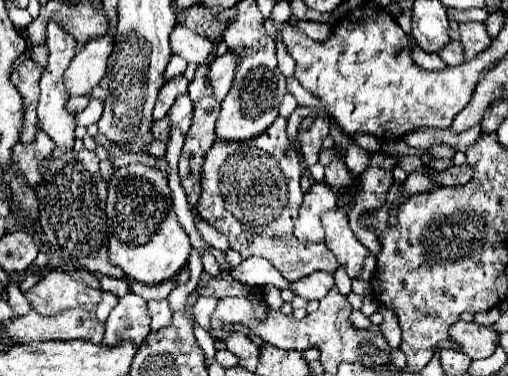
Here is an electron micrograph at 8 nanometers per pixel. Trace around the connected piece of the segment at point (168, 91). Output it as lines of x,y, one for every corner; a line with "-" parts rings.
180,74
180,76
174,76
166,82
166,86
162,88
160,96
158,96
158,102
156,102
156,120
158,118
164,118
168,114
168,110
172,108
174,100
180,96
180,94
186,94
188,92
188,80

